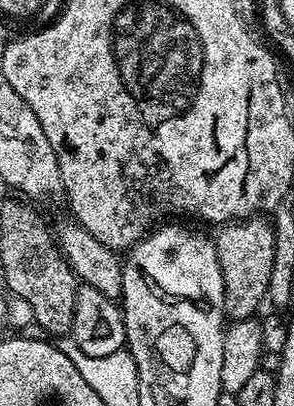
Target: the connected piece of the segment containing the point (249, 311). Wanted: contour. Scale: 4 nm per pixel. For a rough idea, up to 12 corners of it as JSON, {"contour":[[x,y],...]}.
{"contour":[[266,216],[213,233],[224,314],[256,316],[268,300],[274,227]]}

